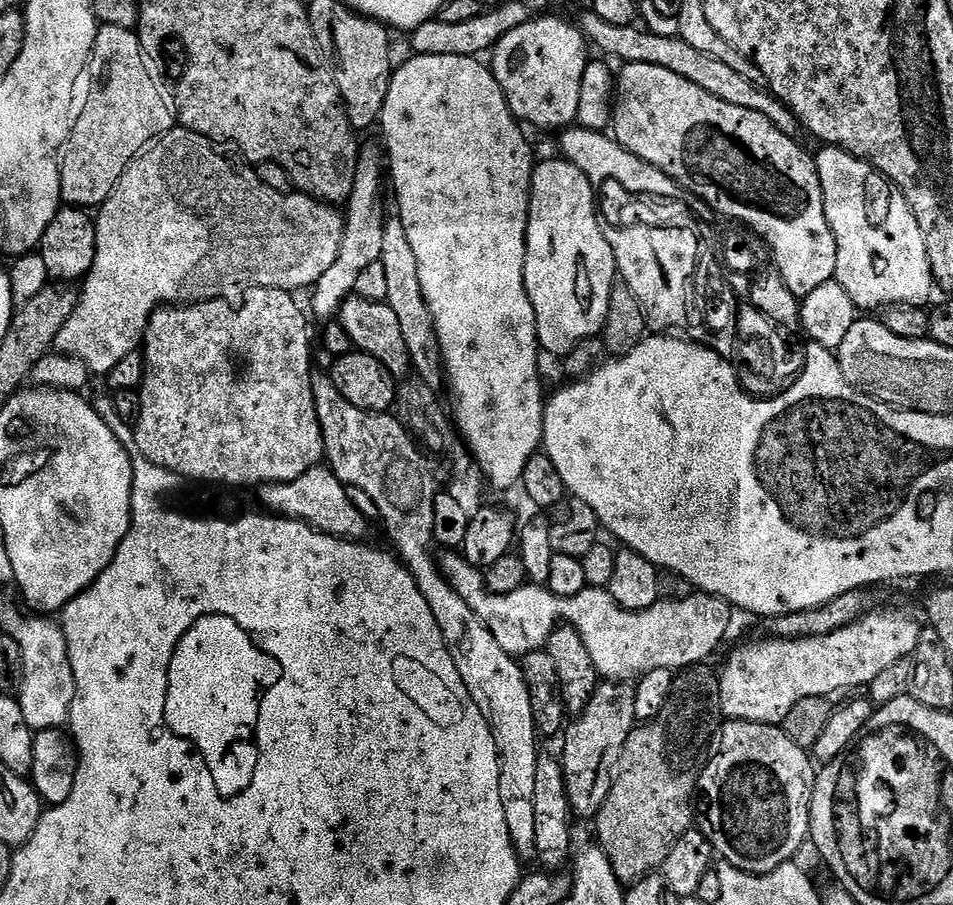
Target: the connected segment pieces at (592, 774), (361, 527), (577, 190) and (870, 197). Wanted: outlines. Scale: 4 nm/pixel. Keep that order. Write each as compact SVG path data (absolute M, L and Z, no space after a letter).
M601 682L594 690L594 698L590 698L586 710L573 719L576 720L573 724L571 721L563 733L562 763L566 794L577 817L596 817L610 794L612 782L609 777L620 761L626 738L630 738L633 728L638 724L634 714L635 693L635 687L628 682Z
M317 466L306 470L302 478L294 478L289 484L266 484L259 489L260 500L269 513L287 516L290 520L300 520L328 536L341 538L364 538L369 521L358 512L349 498L345 485L327 466Z
M563 158L555 159L544 160L541 164L539 161L532 169L532 185L530 186L530 202L528 203L528 241L526 242L524 277L526 278L526 294L530 294L530 302L534 306L536 337L538 338L540 347L547 355L549 352L550 355L556 356L556 358L563 358L567 352L574 350L574 346L578 346L578 342L591 340L603 333L606 314L610 310L610 294L612 293L612 287L618 282L618 273L616 271L614 250L610 246L610 242L606 242L604 228L598 226L598 218L596 217L596 188L590 182L590 178L586 178L586 174L582 174L582 170L578 170L578 166L574 166L569 160Z
M824 146L821 149L820 153L815 153L814 159L818 178L822 182L826 222L830 222L838 246L838 266L834 280L841 284L860 310L927 305L927 300L932 296L932 288L934 289L932 267L926 254L924 232L918 226L906 197L868 161L851 156L842 148Z

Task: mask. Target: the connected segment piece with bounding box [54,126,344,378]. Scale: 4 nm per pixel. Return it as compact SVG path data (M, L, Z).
M179 126L173 127L171 132L164 133L158 140L153 140L144 151L140 152L134 159L126 166L126 170L122 170L122 178L118 178L118 182L114 186L114 190L110 194L110 198L106 198L104 203L99 205L98 211L95 213L94 221L97 234L97 253L94 254L94 262L88 275L82 280L82 286L79 289L76 298L76 309L70 314L70 318L66 318L66 322L62 326L62 330L58 330L56 335L56 343L54 345L55 351L63 354L63 356L73 356L78 358L85 366L88 367L89 373L100 375L100 378L107 377L110 370L114 370L114 366L118 366L118 362L122 362L122 358L126 358L126 354L137 351L141 347L144 332L148 328L149 318L156 313L157 308L165 306L187 306L190 304L204 304L207 300L218 300L225 295L224 291L227 288L236 288L241 284L244 290L249 288L277 288L283 292L290 292L293 294L299 293L299 288L305 290L311 289L317 282L318 278L322 278L322 274L326 274L326 270L330 270L330 266L334 266L334 258L338 258L338 250L342 250L342 234L344 233L344 212L339 207L323 203L315 200L313 196L305 196L303 194L289 194L284 195L272 190L270 187L263 185L258 178L255 167L249 166L247 163L239 162L235 164L228 156L223 156L221 149L210 139L197 132L191 132L188 128L181 128Z

